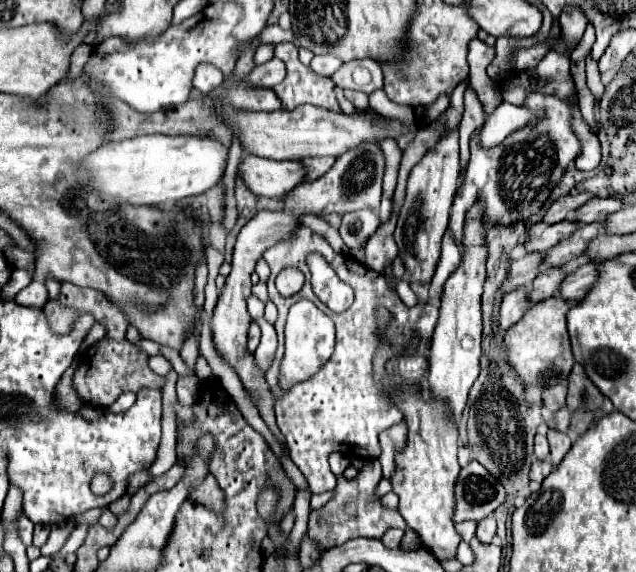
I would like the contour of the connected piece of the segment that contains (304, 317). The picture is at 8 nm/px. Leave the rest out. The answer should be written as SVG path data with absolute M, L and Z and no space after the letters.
M303 299L289 309L284 334L285 352L281 361L279 386L289 387L291 381L299 383L309 379L331 357L335 345L335 325L311 301Z

